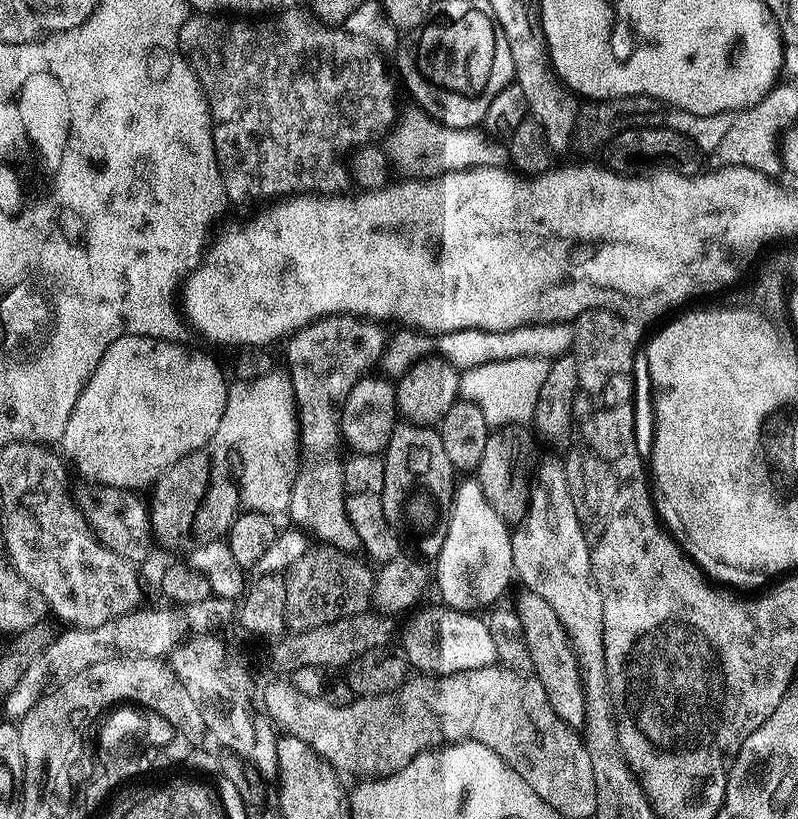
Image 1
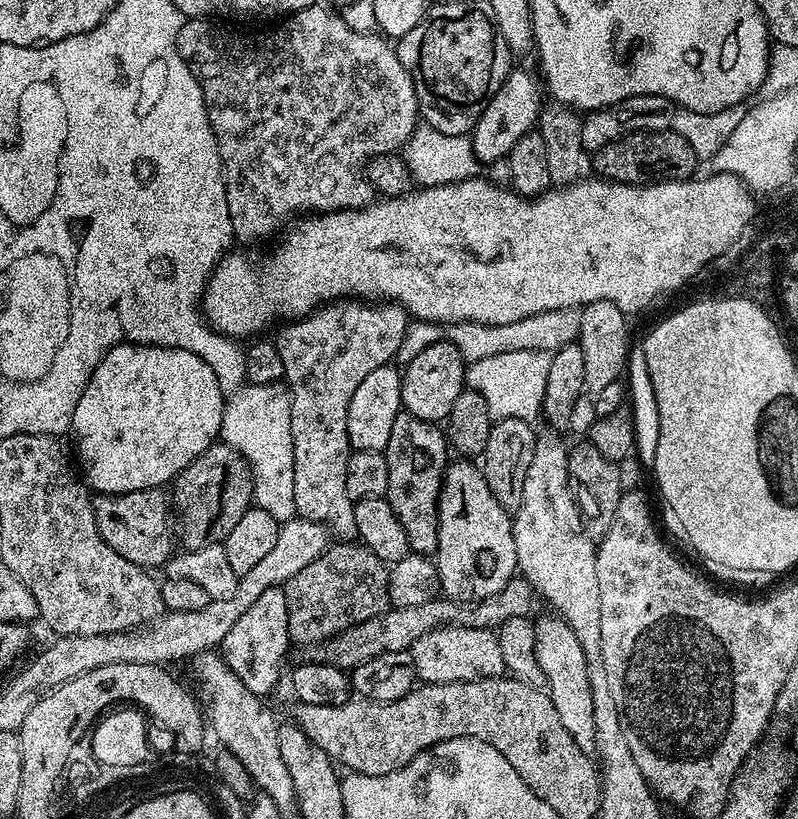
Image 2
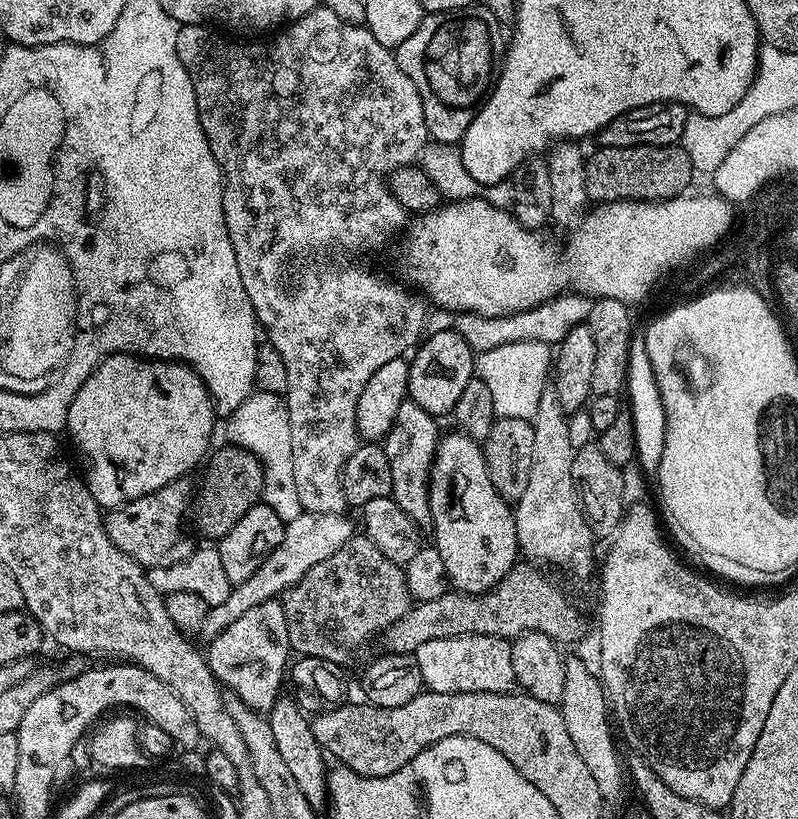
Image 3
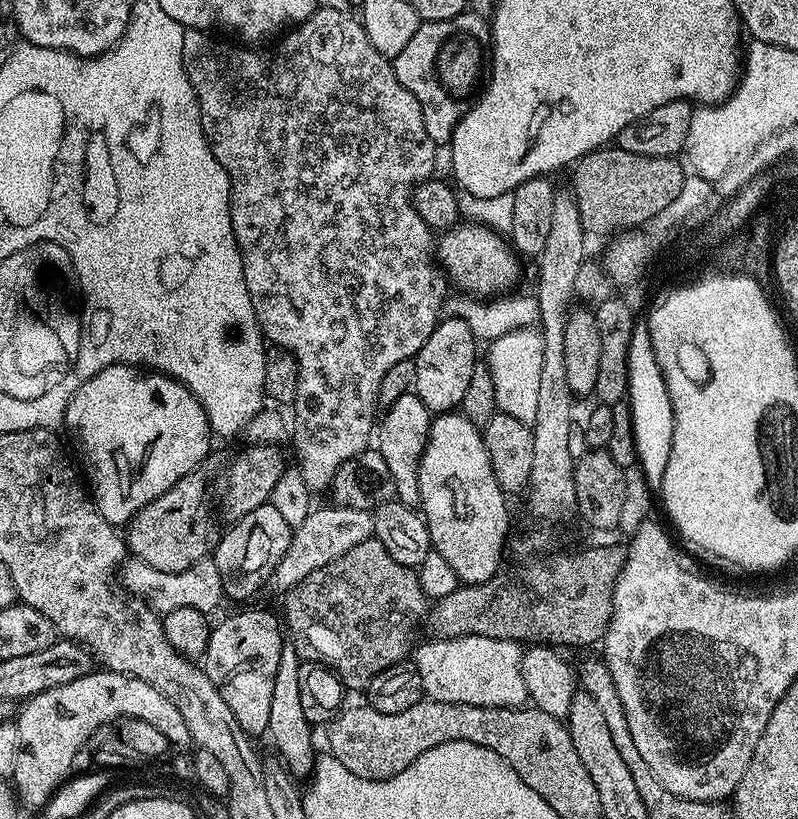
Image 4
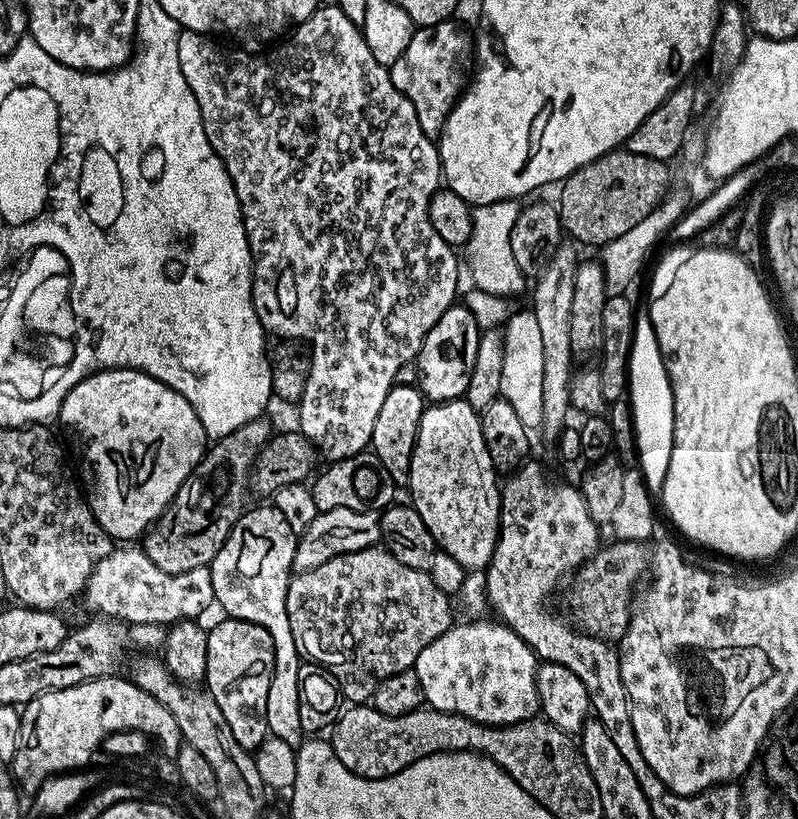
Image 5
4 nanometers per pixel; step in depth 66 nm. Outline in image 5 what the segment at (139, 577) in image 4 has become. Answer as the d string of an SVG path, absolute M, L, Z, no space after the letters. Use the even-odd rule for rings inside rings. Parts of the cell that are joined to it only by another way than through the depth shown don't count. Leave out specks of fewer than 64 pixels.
M116 546L113 547L112 553L106 558L102 558L102 562L98 562L94 566L94 570L90 574L88 579L88 585L85 586L82 593L82 600L88 603L88 608L92 611L92 614L99 614L104 618L111 618L121 621L127 625L129 624L158 624L161 626L171 626L177 624L180 620L190 620L193 618L200 618L200 615L207 610L208 607L213 607L216 595L214 594L214 582L212 581L211 567L187 570L185 573L180 574L168 574L164 570L160 570L158 566L154 566L154 562L150 562L150 558L144 555L143 551L136 546Z

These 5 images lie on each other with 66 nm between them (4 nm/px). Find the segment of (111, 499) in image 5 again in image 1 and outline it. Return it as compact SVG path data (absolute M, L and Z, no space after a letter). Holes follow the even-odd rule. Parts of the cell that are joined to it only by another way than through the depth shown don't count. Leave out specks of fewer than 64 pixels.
M119 336L112 341L112 345L102 354L100 367L90 374L86 386L78 394L78 402L74 402L74 410L70 410L70 418L66 422L66 430L62 434L59 447L64 448L63 455L85 476L88 480L93 480L96 484L109 488L120 488L125 490L147 489L161 473L165 472L170 465L178 462L186 453L193 452L199 448L207 448L213 443L218 422L222 422L222 410L226 410L226 398L228 397L229 377L224 377L220 370L220 364L212 356L207 356L204 352L197 352L194 348L187 348L184 344L176 344L175 339L159 340L149 336Z

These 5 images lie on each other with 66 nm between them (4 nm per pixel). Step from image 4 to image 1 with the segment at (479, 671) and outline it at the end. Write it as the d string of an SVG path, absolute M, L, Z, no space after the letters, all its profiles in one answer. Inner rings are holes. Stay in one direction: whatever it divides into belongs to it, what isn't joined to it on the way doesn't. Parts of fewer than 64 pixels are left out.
M447 606L439 607L424 608L421 612L416 610L407 617L409 620L404 628L402 652L417 673L449 676L462 670L476 670L497 663L490 630L479 615L459 612Z

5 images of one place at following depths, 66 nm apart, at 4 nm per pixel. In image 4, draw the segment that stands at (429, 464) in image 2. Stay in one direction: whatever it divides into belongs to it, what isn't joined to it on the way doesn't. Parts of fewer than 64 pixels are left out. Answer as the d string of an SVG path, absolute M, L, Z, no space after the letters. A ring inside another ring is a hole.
M412 390L404 392L394 403L387 405L383 412L374 432L374 444L382 458L386 458L390 478L394 478L395 499L401 500L404 504L419 505L418 466L420 455L423 454L428 441L428 431L434 419L433 413L429 412L422 398L418 398Z

